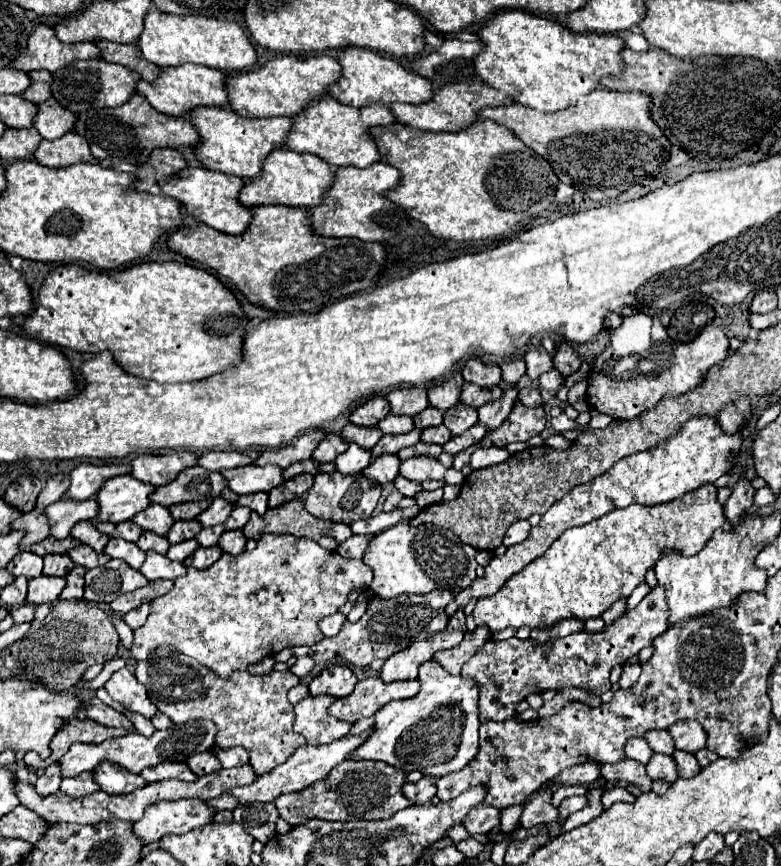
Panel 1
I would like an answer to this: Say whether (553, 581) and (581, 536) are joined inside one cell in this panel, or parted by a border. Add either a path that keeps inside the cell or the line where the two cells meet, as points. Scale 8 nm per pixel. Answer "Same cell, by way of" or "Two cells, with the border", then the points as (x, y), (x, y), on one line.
Same cell, by way of (562, 564)

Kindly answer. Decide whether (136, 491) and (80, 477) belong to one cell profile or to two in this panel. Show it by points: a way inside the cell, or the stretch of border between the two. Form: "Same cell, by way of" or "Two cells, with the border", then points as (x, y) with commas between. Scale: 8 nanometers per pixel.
Two cells, with the border (94, 498), (99, 493), (101, 486), (109, 478), (112, 478), (113, 476), (130, 474)

